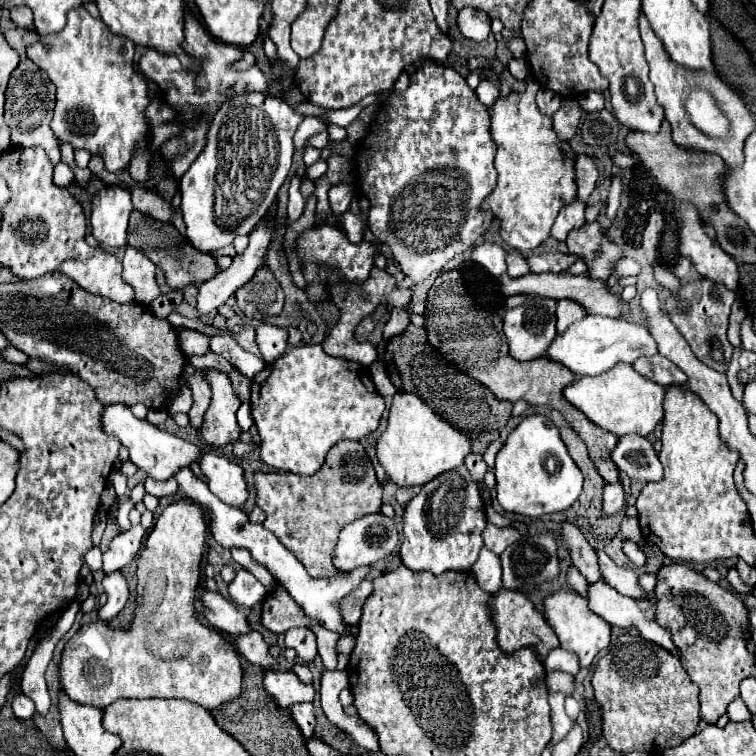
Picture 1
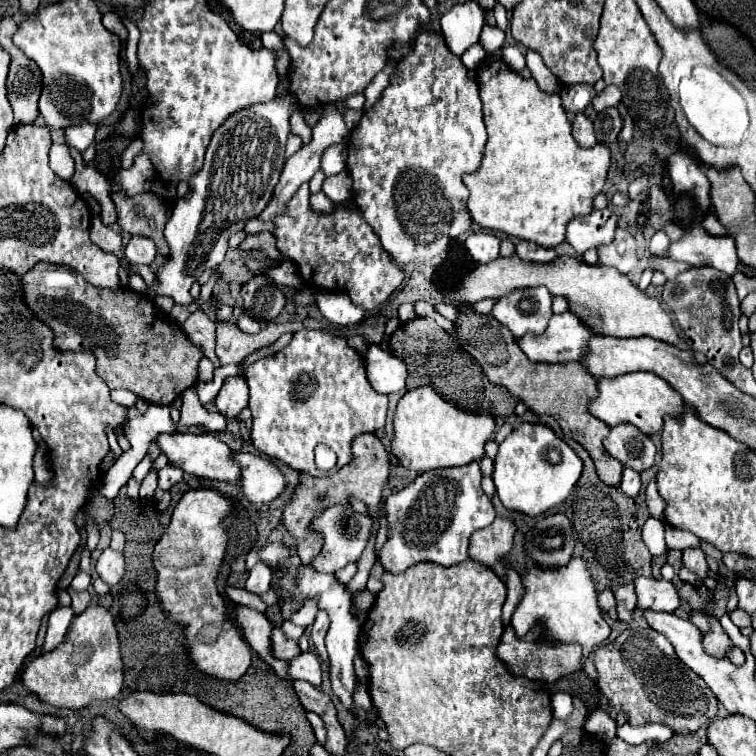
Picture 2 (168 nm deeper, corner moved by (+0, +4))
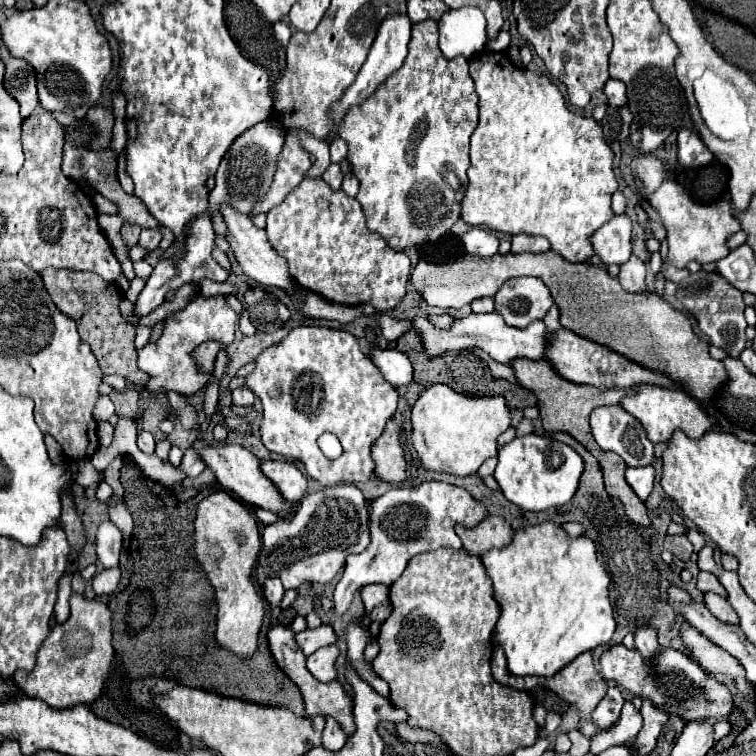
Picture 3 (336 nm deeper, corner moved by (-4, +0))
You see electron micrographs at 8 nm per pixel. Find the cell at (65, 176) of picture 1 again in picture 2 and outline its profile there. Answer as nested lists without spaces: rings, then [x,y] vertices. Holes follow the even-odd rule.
[[[53,145],[49,151],[49,167],[57,177],[69,181],[75,173],[75,161],[67,151],[67,145]]]

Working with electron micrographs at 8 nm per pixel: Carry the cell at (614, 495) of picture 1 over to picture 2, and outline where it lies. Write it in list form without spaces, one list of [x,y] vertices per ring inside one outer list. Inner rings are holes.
[[[625,467],[623,469],[623,477],[621,477],[621,483],[619,483],[619,489],[627,495],[627,497],[635,497],[641,489],[641,481],[639,481],[639,473]]]

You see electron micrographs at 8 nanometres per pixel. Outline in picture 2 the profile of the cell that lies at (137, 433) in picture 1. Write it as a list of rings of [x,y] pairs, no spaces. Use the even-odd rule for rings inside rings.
[[[161,433],[155,437],[157,447],[163,455],[167,455],[169,465],[175,465],[179,469],[183,469],[185,473],[197,475],[197,477],[205,477],[205,479],[219,479],[219,481],[229,481],[235,483],[237,475],[241,473],[239,467],[231,461],[231,451],[229,447],[219,441],[215,435],[211,433]]]

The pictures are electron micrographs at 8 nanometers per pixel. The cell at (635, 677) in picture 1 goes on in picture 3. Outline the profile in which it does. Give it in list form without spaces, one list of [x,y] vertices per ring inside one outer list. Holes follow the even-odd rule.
[[[613,645],[605,649],[601,655],[601,673],[605,681],[615,679],[629,695],[649,697],[665,713],[675,713],[685,721],[687,719],[719,721],[725,719],[733,709],[731,691],[723,683],[711,679],[707,673],[703,673],[703,669],[697,663],[693,663],[675,649],[661,651],[659,657],[653,659],[653,665],[647,667],[637,649],[627,649],[625,645]]]

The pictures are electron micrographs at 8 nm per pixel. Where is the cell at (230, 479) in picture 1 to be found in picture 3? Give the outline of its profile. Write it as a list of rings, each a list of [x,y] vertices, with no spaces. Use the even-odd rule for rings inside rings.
[[[263,461],[261,471],[277,483],[289,503],[299,503],[307,491],[307,477],[297,469],[297,465],[287,461]]]

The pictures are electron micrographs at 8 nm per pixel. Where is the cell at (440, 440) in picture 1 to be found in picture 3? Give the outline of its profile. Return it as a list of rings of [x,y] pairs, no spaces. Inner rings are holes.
[[[447,385],[425,389],[411,413],[413,447],[429,471],[445,471],[451,475],[473,475],[485,459],[497,455],[497,437],[509,429],[511,413],[503,395],[467,397]]]

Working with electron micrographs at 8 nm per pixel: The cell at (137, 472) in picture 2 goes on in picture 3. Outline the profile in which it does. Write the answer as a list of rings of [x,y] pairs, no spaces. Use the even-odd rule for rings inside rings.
[[[141,431],[141,433],[139,433],[137,445],[139,445],[139,449],[141,449],[143,453],[147,453],[147,455],[153,455],[153,453],[155,453],[155,439],[153,439],[153,435],[151,435],[149,431]]]

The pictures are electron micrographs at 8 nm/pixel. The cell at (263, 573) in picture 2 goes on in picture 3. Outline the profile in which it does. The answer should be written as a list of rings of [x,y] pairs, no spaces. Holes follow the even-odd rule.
[[[267,579],[263,583],[263,595],[271,605],[279,607],[283,601],[283,595],[285,595],[285,587],[283,587],[281,579]]]

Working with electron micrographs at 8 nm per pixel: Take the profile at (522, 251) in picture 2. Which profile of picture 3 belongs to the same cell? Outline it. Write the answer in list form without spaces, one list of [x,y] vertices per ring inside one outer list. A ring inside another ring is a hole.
[[[513,235],[511,253],[543,253],[549,251],[549,241],[541,235]]]

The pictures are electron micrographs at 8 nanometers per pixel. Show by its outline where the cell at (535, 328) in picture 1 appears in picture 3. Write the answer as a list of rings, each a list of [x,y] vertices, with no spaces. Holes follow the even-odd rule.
[[[537,277],[507,279],[495,293],[495,311],[511,327],[527,327],[531,321],[543,319],[551,305],[549,289]]]

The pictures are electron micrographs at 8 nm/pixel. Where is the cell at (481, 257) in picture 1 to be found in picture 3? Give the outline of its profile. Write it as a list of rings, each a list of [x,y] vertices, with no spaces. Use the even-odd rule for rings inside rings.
[[[471,227],[467,235],[461,237],[467,253],[477,257],[493,257],[499,247],[499,239],[485,227]]]

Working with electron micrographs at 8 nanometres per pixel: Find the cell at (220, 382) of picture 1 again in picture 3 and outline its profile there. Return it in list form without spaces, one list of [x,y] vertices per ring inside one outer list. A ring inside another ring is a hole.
[[[237,387],[233,389],[233,405],[245,405],[251,407],[255,403],[255,395],[249,387]]]

